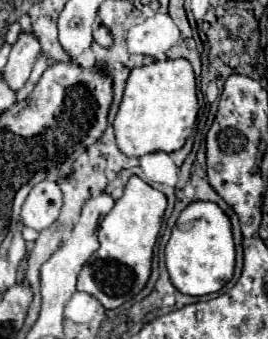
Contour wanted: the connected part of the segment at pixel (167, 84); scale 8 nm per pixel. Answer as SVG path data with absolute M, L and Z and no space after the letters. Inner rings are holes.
M185 58L177 60L155 60L147 66L133 68L123 100L119 104L119 112L113 120L115 140L123 154L141 158L149 152L175 152L183 148L185 140L189 138L195 118L199 112L197 102L197 86L195 86L195 74Z

